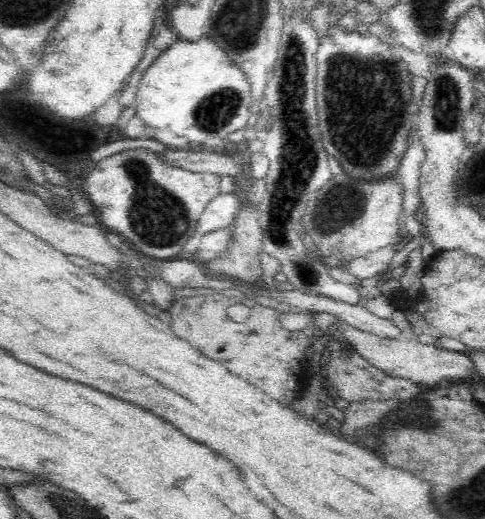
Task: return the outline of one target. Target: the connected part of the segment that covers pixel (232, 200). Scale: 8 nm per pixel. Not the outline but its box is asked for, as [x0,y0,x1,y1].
[197,192,243,235]

